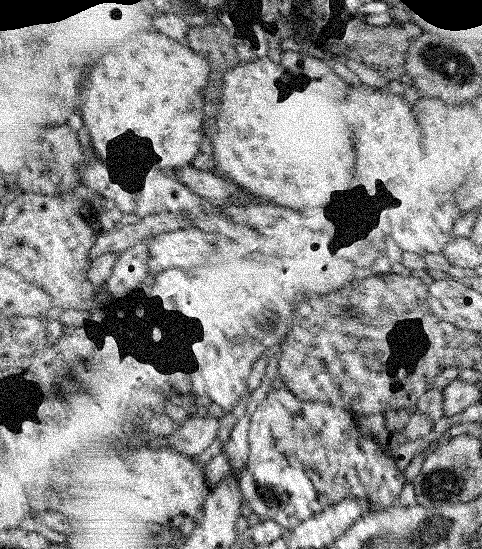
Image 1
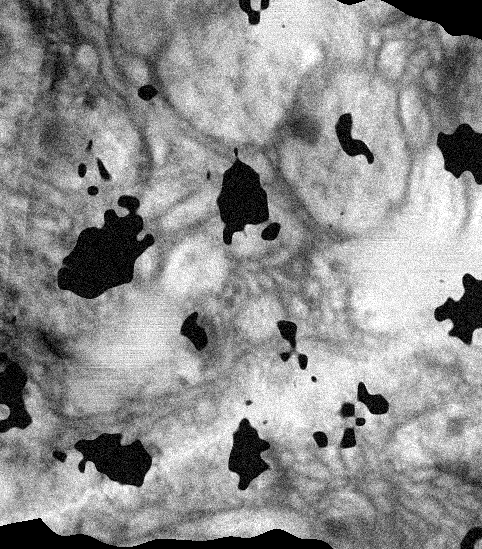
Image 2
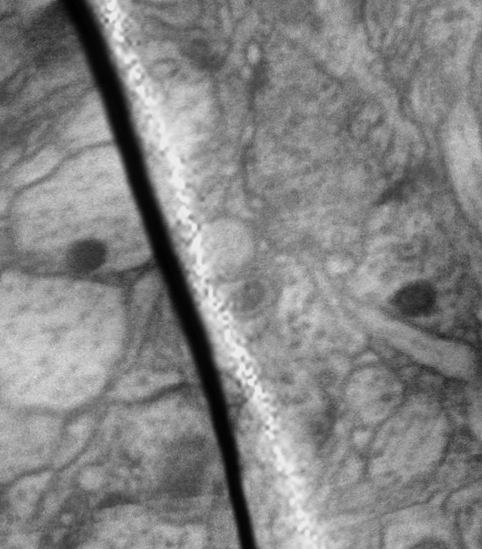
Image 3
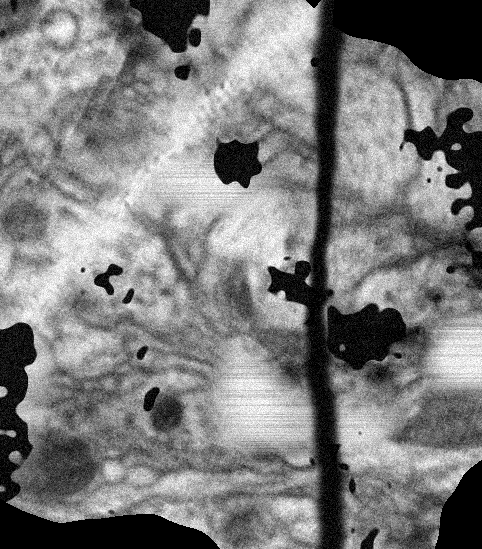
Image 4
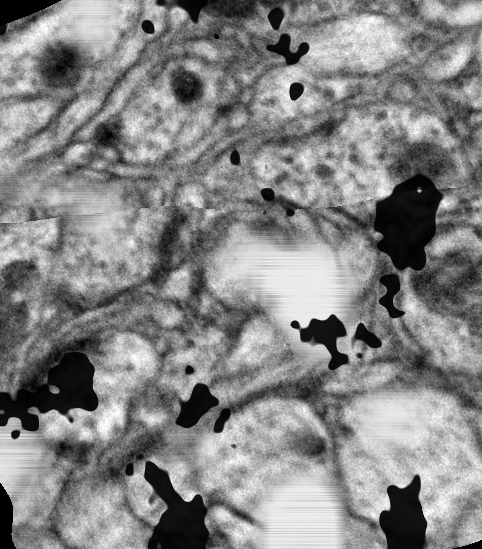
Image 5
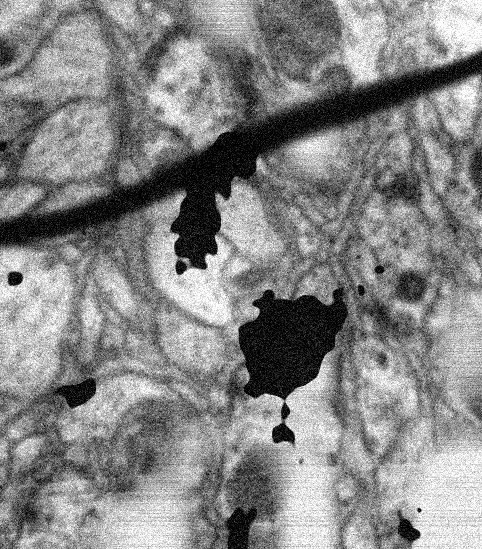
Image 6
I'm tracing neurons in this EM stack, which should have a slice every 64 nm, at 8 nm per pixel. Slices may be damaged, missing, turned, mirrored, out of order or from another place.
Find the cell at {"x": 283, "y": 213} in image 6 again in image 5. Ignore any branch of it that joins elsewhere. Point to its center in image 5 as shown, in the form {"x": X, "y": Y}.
{"x": 191, "y": 199}

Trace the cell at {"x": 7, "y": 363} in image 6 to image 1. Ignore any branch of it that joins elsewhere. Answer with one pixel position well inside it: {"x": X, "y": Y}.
{"x": 143, "y": 107}

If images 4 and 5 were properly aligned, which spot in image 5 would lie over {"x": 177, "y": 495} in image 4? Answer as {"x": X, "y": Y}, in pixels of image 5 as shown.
{"x": 125, "y": 37}

